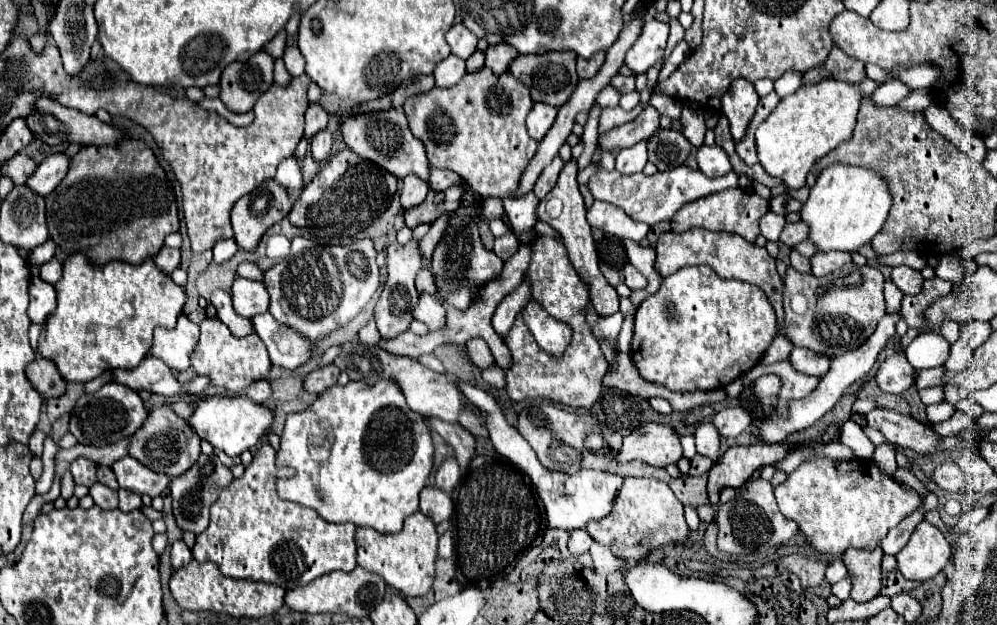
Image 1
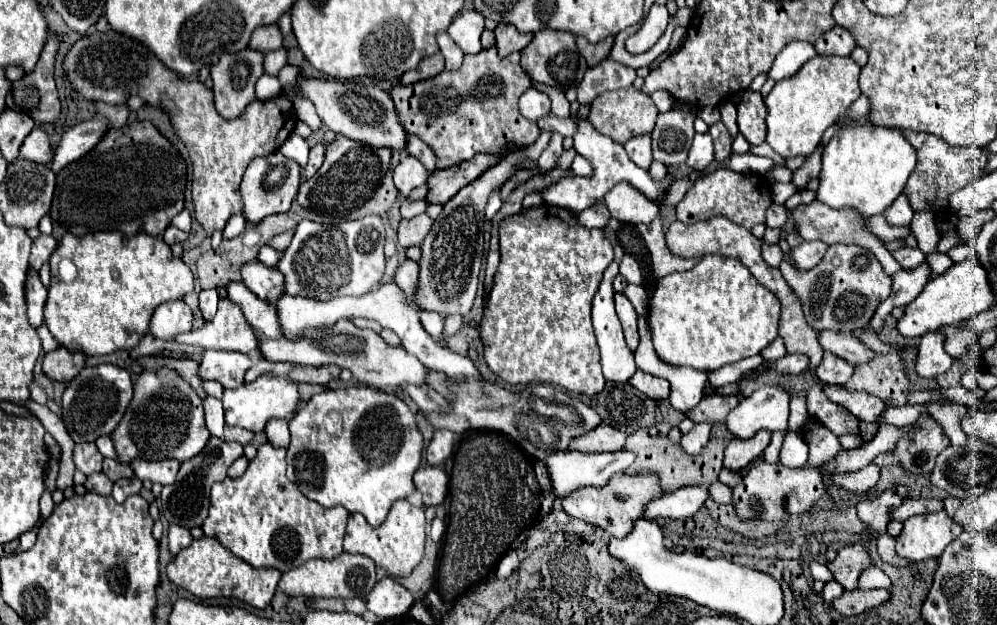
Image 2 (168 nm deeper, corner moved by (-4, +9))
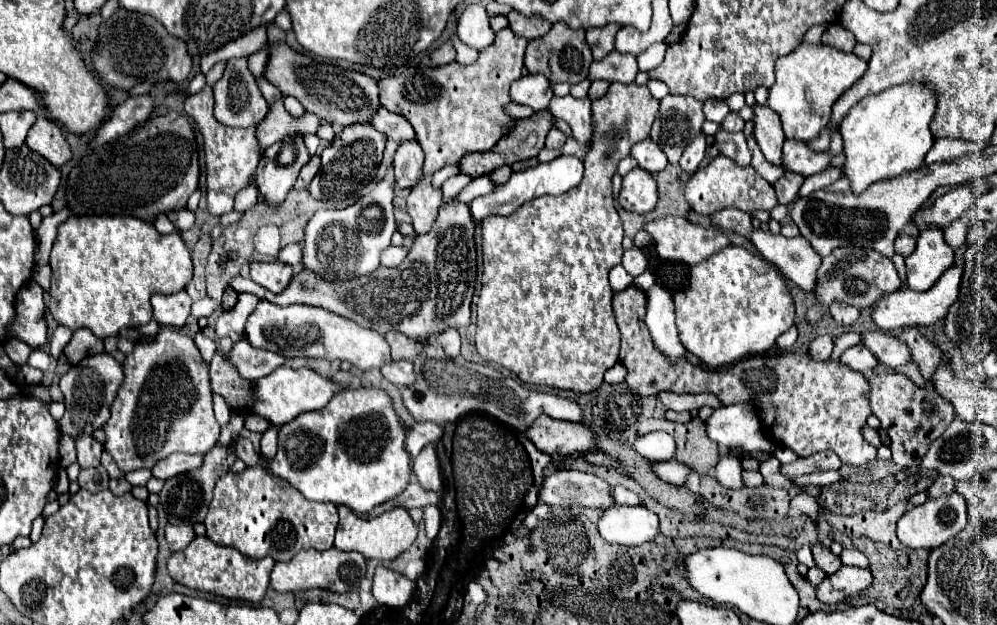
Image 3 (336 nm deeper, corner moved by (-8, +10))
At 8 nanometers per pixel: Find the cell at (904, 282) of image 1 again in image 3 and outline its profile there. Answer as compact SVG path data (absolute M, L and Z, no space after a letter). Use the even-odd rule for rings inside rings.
M903 235L903 237L897 237L895 239L895 251L901 253L903 257L911 255L911 251L915 249L915 237L909 237L909 235Z

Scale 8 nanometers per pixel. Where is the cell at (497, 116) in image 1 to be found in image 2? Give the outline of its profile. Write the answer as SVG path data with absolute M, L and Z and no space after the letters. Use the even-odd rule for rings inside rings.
M487 48L475 56L467 54L461 68L455 72L443 70L441 74L429 80L421 80L413 86L393 86L389 94L397 104L397 112L401 112L401 120L405 128L433 148L433 152L437 154L439 168L451 168L455 164L471 160L475 154L487 152L487 154L503 156L537 142L541 134L539 126L533 124L531 120L525 120L519 112L519 98L529 88L531 88L531 80L519 64L519 52L509 54L507 58L499 58L495 48Z

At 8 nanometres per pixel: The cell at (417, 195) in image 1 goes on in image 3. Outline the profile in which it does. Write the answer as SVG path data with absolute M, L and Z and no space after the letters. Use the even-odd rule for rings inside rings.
M415 139L405 141L395 151L395 181L401 189L411 189L423 175L423 151Z

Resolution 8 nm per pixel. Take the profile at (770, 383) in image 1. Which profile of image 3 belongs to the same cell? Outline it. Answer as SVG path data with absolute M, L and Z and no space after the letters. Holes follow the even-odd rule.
M821 335L815 337L809 345L809 353L813 355L813 359L829 359L833 353L833 345L835 345L835 337L833 335Z

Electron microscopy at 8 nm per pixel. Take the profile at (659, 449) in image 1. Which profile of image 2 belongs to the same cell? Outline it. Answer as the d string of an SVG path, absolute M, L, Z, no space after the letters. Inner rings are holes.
M601 424L597 430L587 432L579 438L575 438L569 444L569 450L579 450L579 452L617 452L625 448L627 432L617 430L609 424Z

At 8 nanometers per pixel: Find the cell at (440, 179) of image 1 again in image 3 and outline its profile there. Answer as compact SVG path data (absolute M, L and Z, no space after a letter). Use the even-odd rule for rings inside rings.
M379 107L375 111L375 117L371 121L371 125L385 133L387 137L395 139L397 143L405 143L405 139L415 139L415 133L413 133L413 127L411 123L403 117L403 115L397 115L397 113L391 113L387 111L385 107Z

